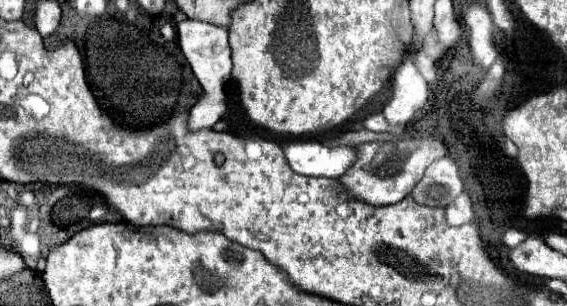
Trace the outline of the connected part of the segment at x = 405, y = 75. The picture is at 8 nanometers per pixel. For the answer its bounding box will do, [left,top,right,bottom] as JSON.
[384,62,428,124]

